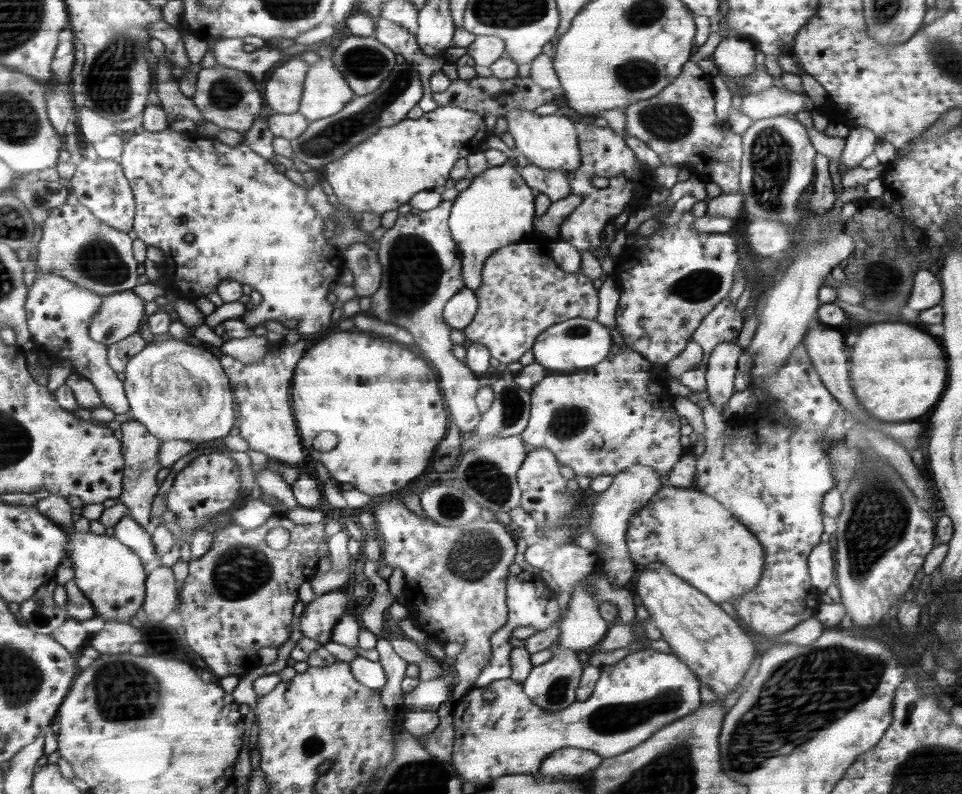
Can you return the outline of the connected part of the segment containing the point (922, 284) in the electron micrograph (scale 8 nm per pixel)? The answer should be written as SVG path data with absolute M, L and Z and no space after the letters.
M920 270L920 276L916 276L915 288L912 291L912 300L908 300L908 306L912 308L912 312L926 311L941 303L942 300L942 282L932 272Z

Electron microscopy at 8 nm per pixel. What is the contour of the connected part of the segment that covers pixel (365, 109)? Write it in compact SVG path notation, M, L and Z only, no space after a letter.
M407 62L397 64L377 90L350 100L350 103L334 116L310 122L303 135L290 141L293 157L308 164L312 170L323 168L334 160L342 159L346 153L376 135L381 128L404 121L408 118L408 113L418 106L423 96L423 78L414 66Z

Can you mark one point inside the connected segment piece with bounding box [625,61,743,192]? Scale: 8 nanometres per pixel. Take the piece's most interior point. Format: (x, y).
(679, 125)

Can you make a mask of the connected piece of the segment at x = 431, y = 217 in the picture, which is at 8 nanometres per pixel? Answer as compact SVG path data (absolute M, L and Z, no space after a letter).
M443 200L439 206L432 208L432 210L421 211L416 215L410 212L406 215L400 214L394 226L386 230L380 240L381 246L377 249L383 271L382 286L374 295L370 296L372 302L369 310L374 314L373 318L401 326L412 334L415 349L419 350L440 373L440 384L444 387L444 396L448 412L451 412L452 415L452 422L462 432L472 433L482 418L482 413L474 402L474 396L477 395L476 392L479 392L480 384L478 384L478 378L471 371L471 368L450 354L450 348L453 346L450 342L451 326L448 326L443 319L443 310L448 300L465 288L462 277L462 253L452 240L448 228L452 207L452 200Z

